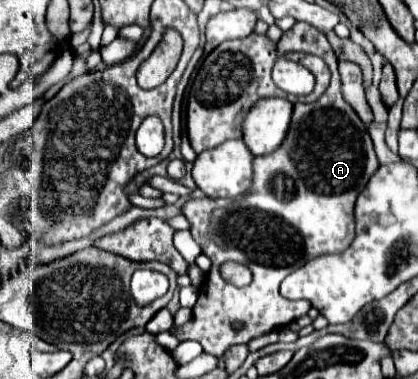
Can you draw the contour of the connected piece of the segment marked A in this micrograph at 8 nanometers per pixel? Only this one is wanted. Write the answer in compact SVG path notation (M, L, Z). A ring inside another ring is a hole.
M297 22L291 30L287 30L281 40L277 42L277 48L281 54L285 52L305 52L315 54L323 58L331 70L331 84L325 90L325 94L313 102L313 104L295 104L291 130L281 144L281 148L267 156L257 156L253 160L253 186L251 192L245 198L237 198L231 202L223 200L189 200L183 208L183 214L191 222L191 234L203 248L203 254L211 258L213 266L209 274L205 276L205 282L201 286L197 304L193 306L193 318L183 328L173 328L175 336L179 340L197 340L205 352L221 358L221 354L227 350L227 346L233 344L245 344L251 338L257 338L265 332L271 332L275 326L285 326L299 316L305 316L311 304L307 300L287 300L279 294L279 284L283 278L291 272L295 272L299 266L309 262L311 258L317 258L319 254L339 254L351 246L355 240L355 200L361 194L363 186L367 186L369 178L379 168L379 160L373 150L371 136L367 134L367 126L357 118L355 110L345 102L341 94L341 78L337 70L337 56L327 42L327 38L315 30L307 22ZM223 262L239 262L245 264L253 272L253 282L245 288L231 286L221 278L221 264ZM241 322L241 328L237 330L233 324Z

